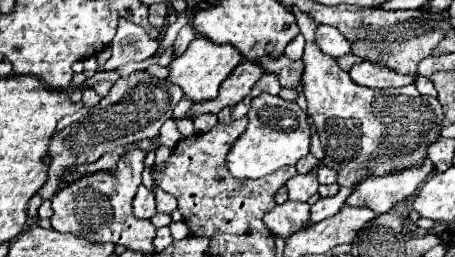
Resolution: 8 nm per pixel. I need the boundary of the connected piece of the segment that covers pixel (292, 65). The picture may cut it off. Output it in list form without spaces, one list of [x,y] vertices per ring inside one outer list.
[[[282,56],[280,60],[258,58],[256,64],[262,64],[264,74],[276,74],[280,80],[280,86],[284,86],[284,88],[290,88],[292,84],[296,84],[302,78],[302,70],[304,70],[302,60],[294,62],[294,60],[288,60],[286,56]]]

